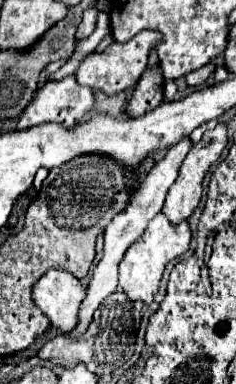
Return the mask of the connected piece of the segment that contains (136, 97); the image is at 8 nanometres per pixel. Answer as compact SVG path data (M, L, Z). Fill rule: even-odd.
M159 65L153 69L147 69L135 87L135 93L127 105L127 113L129 115L145 115L145 111L161 105L163 83L165 83L165 79L163 79Z

